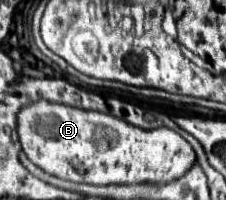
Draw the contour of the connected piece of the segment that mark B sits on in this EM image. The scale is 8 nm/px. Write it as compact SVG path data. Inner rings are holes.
M45 99L29 101L17 113L17 135L23 153L43 171L61 179L107 183L171 181L195 161L191 145L173 129L141 129L101 111L87 111Z

